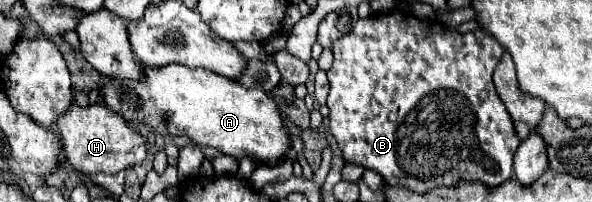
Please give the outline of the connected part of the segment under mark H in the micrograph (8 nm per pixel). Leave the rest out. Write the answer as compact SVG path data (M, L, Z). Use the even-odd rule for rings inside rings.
M95 89L89 93L88 107L70 103L64 115L60 115L58 129L62 133L66 161L84 173L118 173L136 163L142 163L148 155L146 141L130 123L126 123L124 117L120 117L116 111L108 111L104 103L96 103L98 96Z

